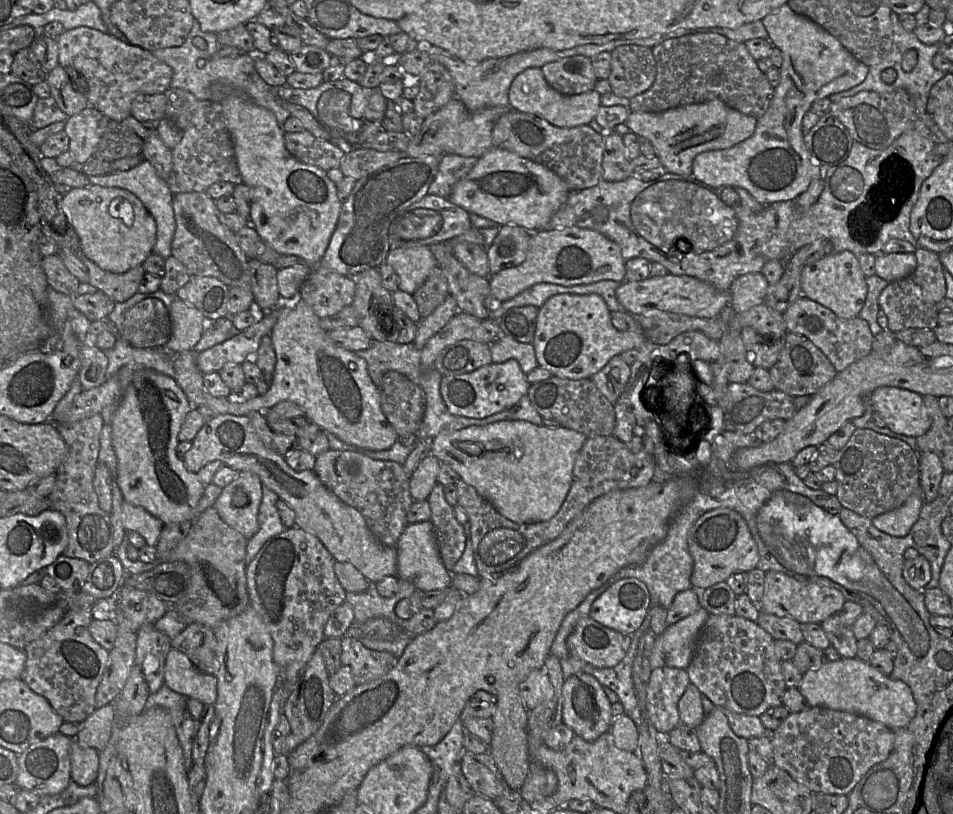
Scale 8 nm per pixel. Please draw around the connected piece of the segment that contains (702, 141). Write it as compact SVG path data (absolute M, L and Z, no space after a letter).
M719 99L683 105L662 112L630 112L623 130L648 139L662 164L662 171L692 175L693 160L702 152L730 148L755 132L757 118L746 115Z

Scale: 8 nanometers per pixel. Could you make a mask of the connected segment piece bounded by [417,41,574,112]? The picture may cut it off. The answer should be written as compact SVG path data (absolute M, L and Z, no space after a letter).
M419 41L418 43L417 48L426 49L432 58L432 62L438 62L448 69L455 85L455 96L463 102L469 112L496 106L509 106L509 88L518 74L528 68L541 68L547 63L574 56L574 49L571 48L560 50L539 48L522 51L508 57L488 58L480 62L465 62L426 41Z

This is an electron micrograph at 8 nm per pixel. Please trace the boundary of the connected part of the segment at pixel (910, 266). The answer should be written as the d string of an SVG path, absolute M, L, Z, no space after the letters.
M880 253L875 255L875 274L888 282L909 276L917 266L914 253Z

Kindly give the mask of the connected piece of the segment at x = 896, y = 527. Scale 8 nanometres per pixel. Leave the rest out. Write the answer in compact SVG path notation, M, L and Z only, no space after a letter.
M918 488L900 507L874 517L872 523L886 534L905 537L917 522L924 503L924 493Z

